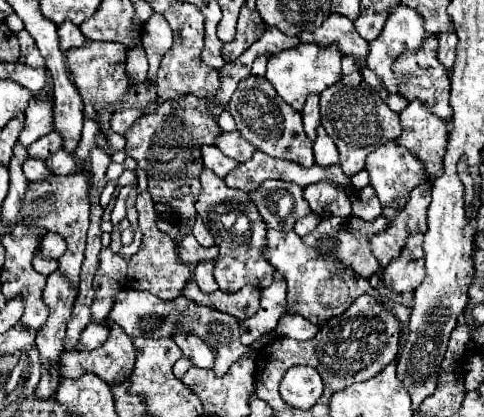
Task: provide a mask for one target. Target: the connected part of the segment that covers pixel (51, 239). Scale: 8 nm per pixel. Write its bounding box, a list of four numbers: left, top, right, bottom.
[40,233,66,259]

